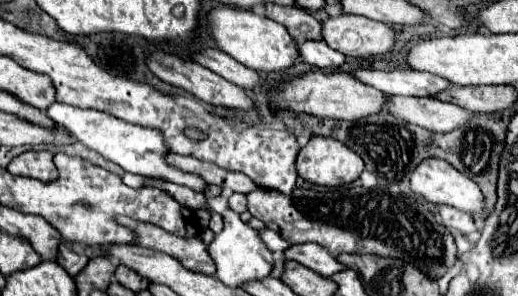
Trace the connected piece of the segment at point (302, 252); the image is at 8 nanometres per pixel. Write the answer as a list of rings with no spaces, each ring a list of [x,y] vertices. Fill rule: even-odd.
[[[293,244],[283,252],[285,260],[297,260],[303,266],[311,268],[313,272],[321,274],[321,276],[333,276],[337,270],[345,270],[345,266],[341,266],[325,248],[317,246],[317,244]]]

